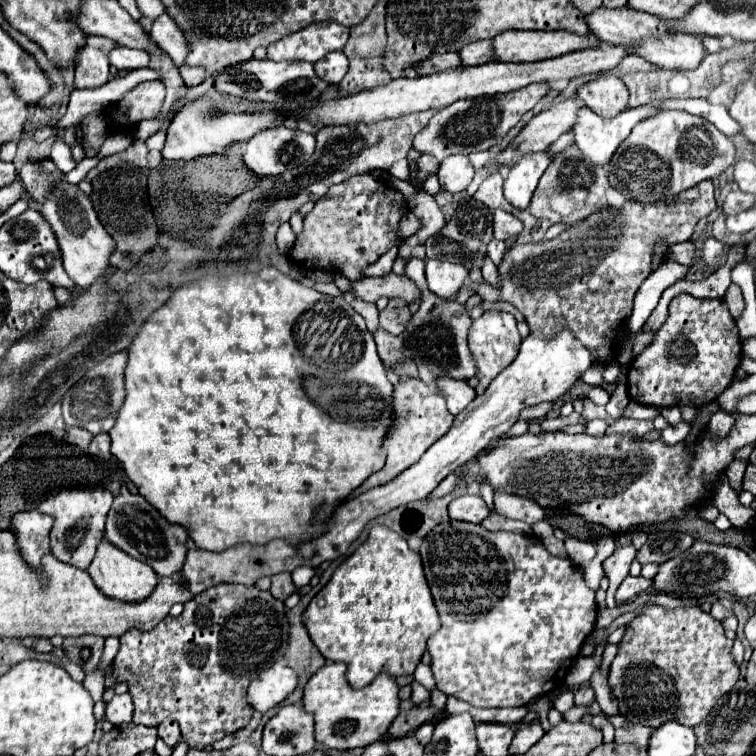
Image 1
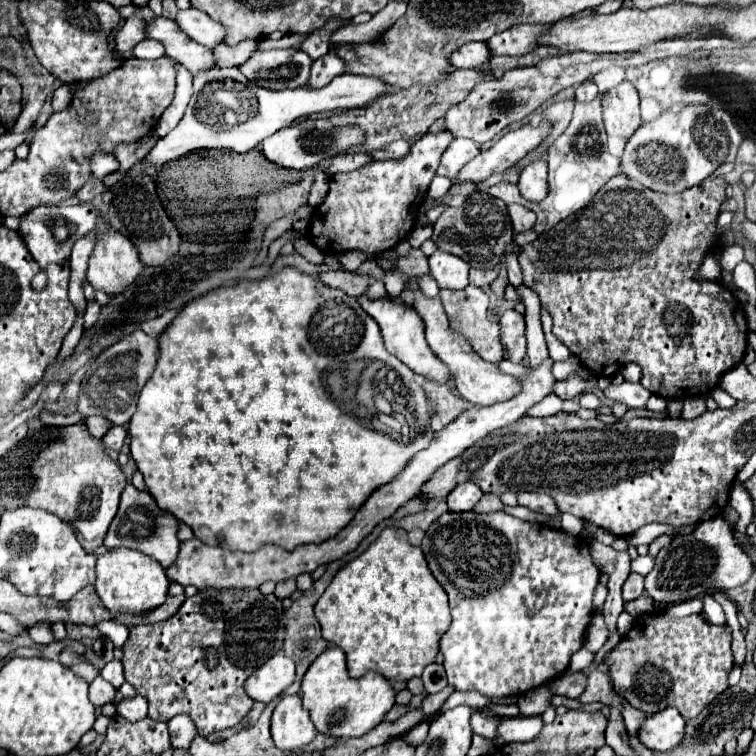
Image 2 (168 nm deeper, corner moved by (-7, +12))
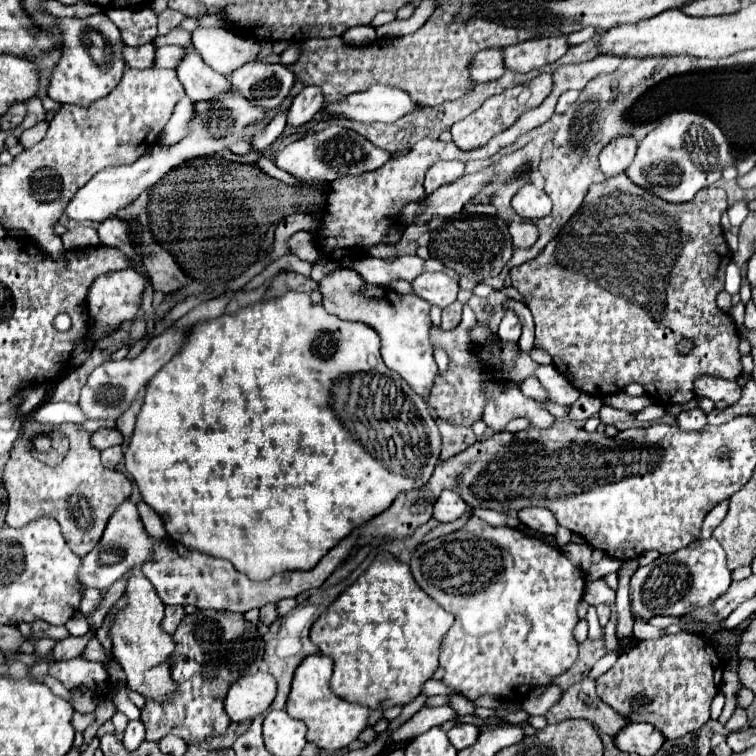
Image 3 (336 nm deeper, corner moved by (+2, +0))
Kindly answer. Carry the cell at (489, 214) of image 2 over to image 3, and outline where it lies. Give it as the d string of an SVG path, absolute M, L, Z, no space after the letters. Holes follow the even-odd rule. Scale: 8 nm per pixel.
M463 212L443 220L435 230L431 230L429 254L431 258L443 262L447 268L455 270L459 276L467 276L469 280L481 282L485 278L497 276L503 270L503 266L513 256L513 242L505 220Z

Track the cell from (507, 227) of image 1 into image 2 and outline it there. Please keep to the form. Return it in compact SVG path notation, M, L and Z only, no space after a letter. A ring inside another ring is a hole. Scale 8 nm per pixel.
M508 204L508 214L510 214L510 220L512 220L514 234L530 230L536 222L536 214L532 210L520 206L520 204Z

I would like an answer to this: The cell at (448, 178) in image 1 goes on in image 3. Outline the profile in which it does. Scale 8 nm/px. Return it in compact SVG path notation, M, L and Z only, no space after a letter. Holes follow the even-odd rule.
M459 160L433 164L433 166L427 170L427 176L425 176L425 192L431 194L431 192L435 192L439 186L455 182L459 176L463 176L463 168L465 168L465 164L459 162Z

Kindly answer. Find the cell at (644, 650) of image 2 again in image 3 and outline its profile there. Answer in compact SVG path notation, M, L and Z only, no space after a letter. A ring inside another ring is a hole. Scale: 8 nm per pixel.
M677 632L657 640L643 640L633 650L619 656L617 664L597 678L597 694L615 712L631 722L647 722L655 726L667 740L675 740L689 732L699 730L709 720L709 706L721 688L721 662L713 646L697 634Z

